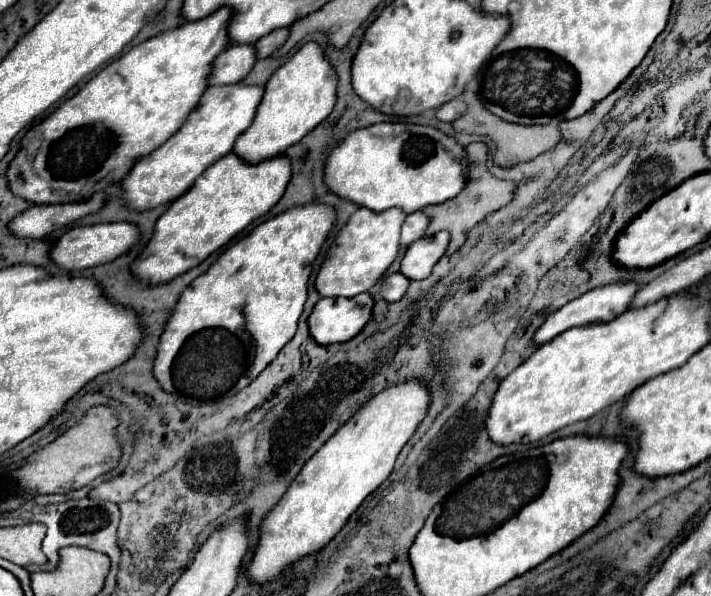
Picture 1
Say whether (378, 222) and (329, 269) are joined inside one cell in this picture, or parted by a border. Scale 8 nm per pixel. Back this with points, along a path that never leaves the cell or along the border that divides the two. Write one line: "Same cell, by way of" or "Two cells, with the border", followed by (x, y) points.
Same cell, by way of (335, 257)

